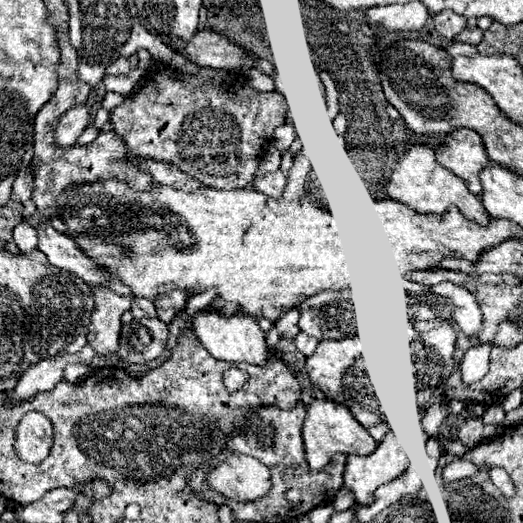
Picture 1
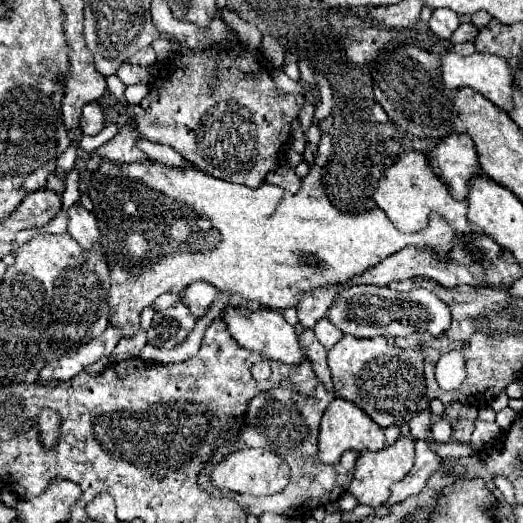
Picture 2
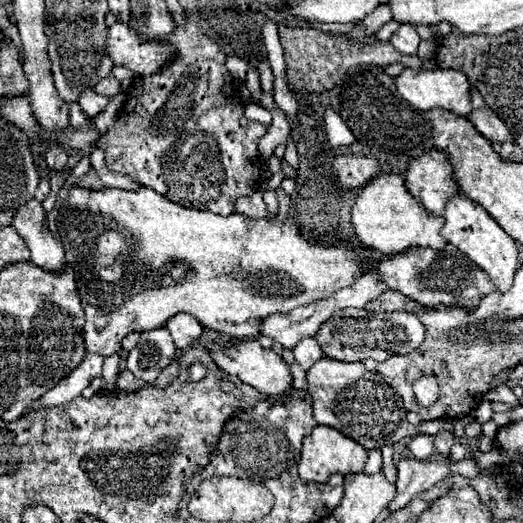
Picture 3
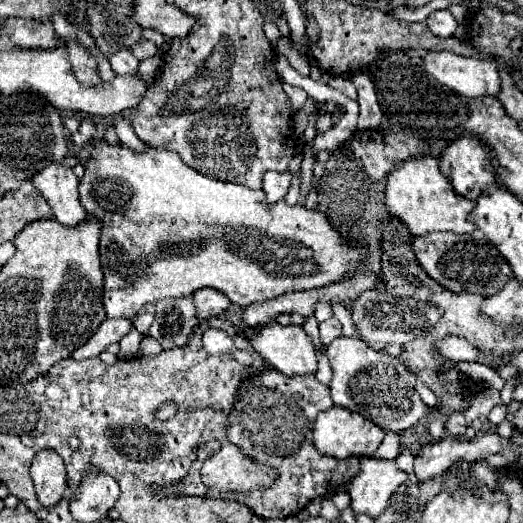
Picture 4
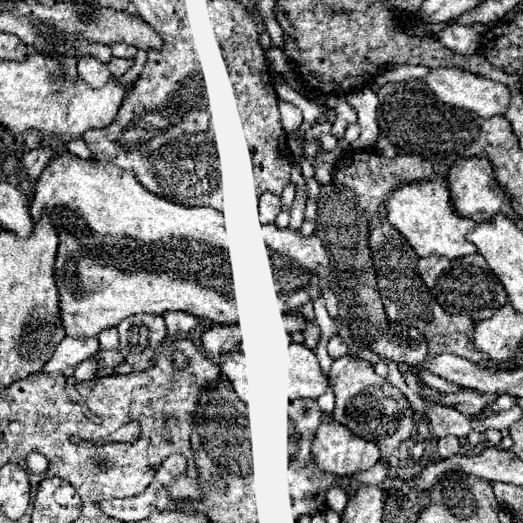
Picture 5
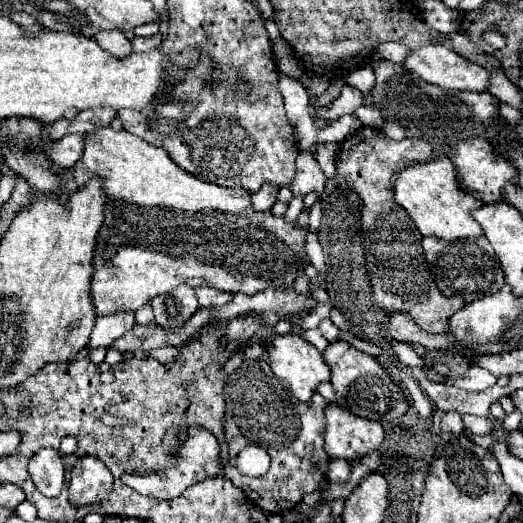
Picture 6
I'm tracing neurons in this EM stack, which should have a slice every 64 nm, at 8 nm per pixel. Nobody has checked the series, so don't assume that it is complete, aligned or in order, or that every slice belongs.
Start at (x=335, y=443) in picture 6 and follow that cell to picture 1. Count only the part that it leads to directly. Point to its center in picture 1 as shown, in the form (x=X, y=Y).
(x=330, y=429)

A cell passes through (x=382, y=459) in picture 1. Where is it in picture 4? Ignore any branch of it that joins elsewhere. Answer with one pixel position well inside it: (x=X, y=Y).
(x=377, y=479)

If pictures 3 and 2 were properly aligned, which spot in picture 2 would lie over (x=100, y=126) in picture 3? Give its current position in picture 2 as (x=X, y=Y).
(x=133, y=93)

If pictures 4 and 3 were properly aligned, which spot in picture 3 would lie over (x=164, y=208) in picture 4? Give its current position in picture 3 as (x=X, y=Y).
(x=136, y=240)

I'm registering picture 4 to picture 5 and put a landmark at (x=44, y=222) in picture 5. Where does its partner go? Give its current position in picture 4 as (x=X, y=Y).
(x=89, y=201)

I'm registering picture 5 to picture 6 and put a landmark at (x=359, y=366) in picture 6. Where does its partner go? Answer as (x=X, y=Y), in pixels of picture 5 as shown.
(x=362, y=384)

